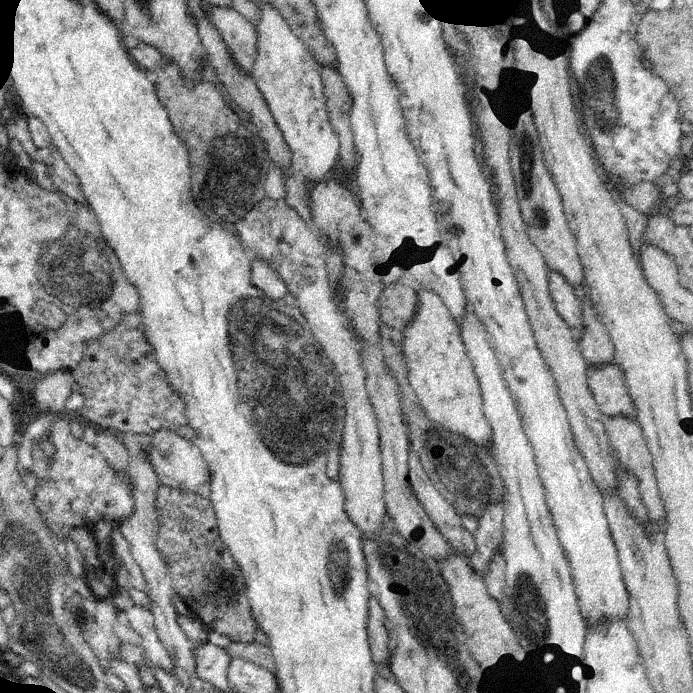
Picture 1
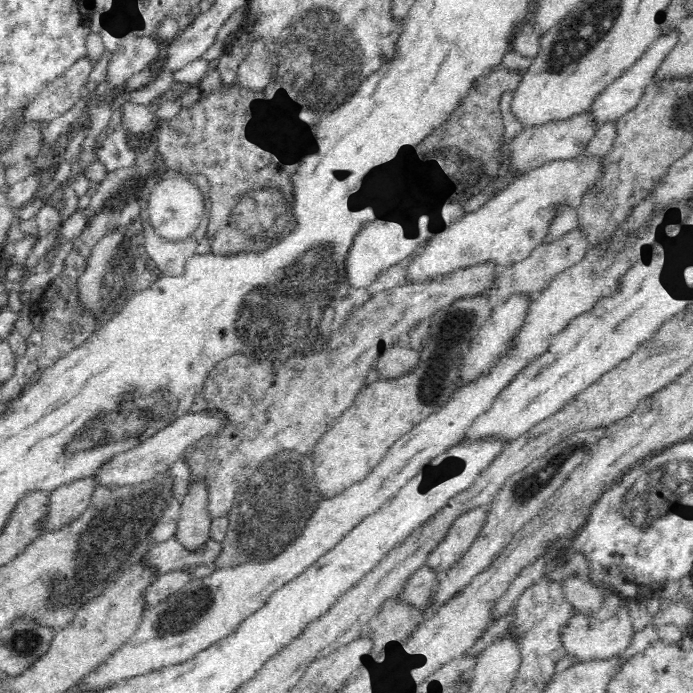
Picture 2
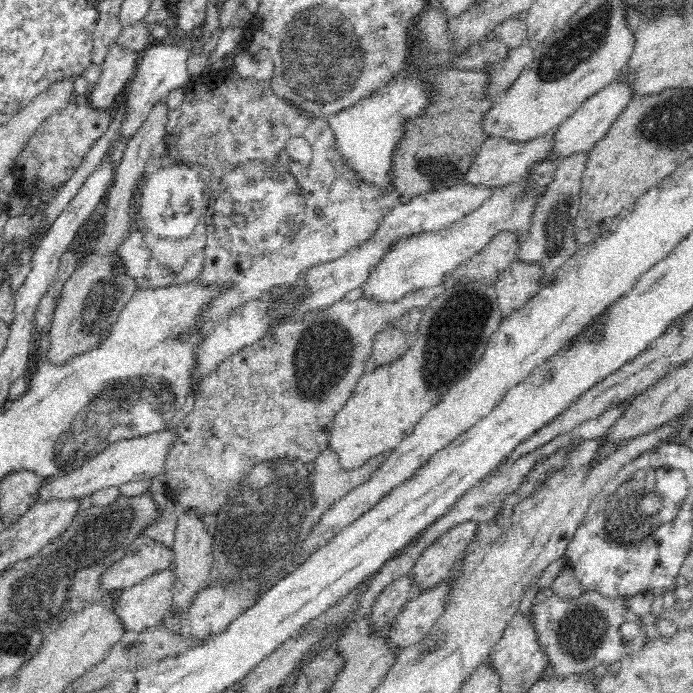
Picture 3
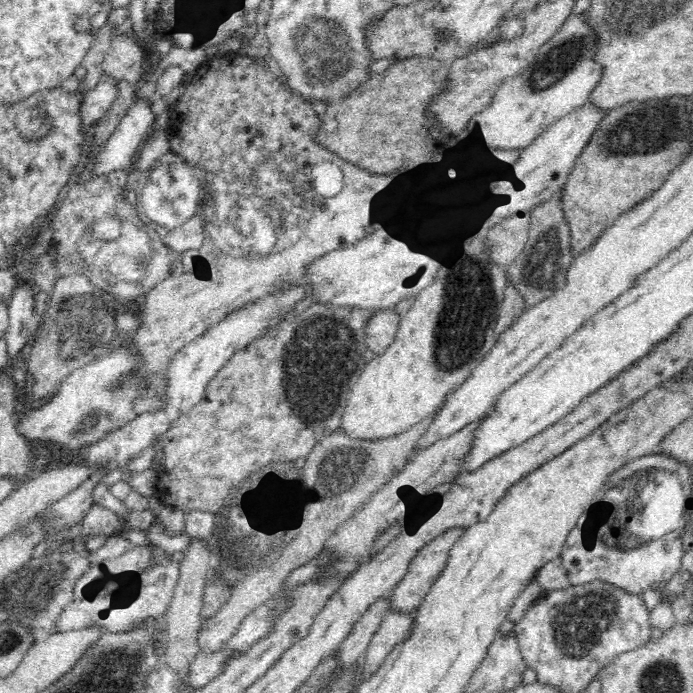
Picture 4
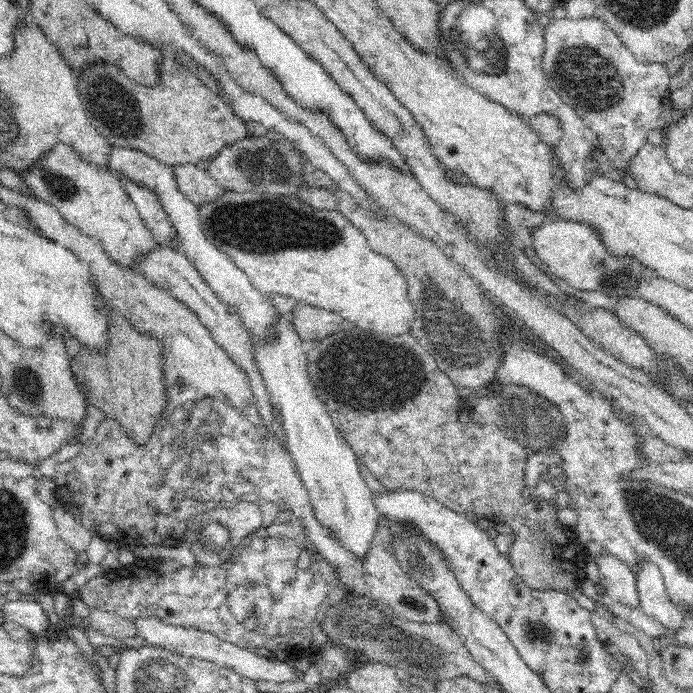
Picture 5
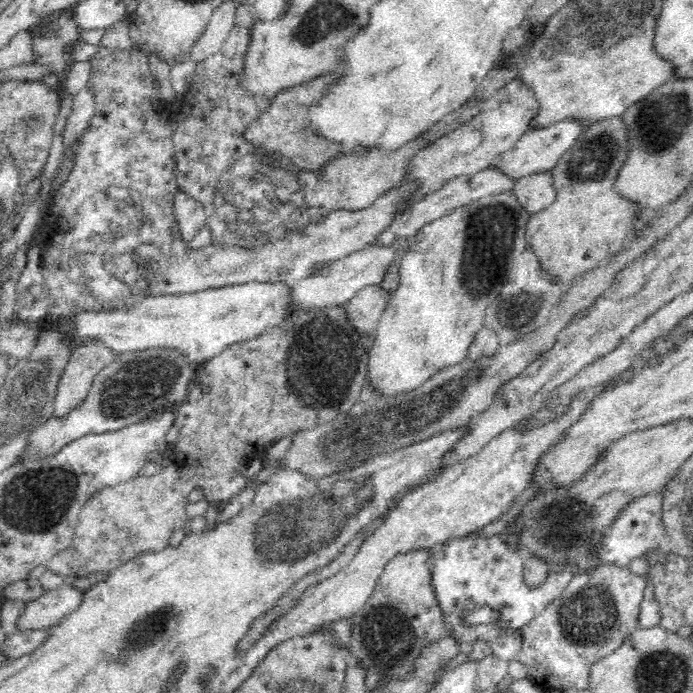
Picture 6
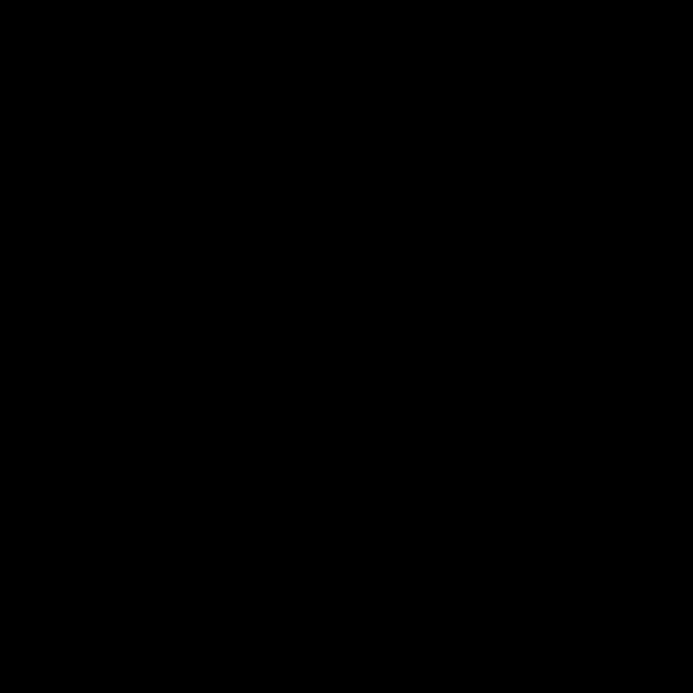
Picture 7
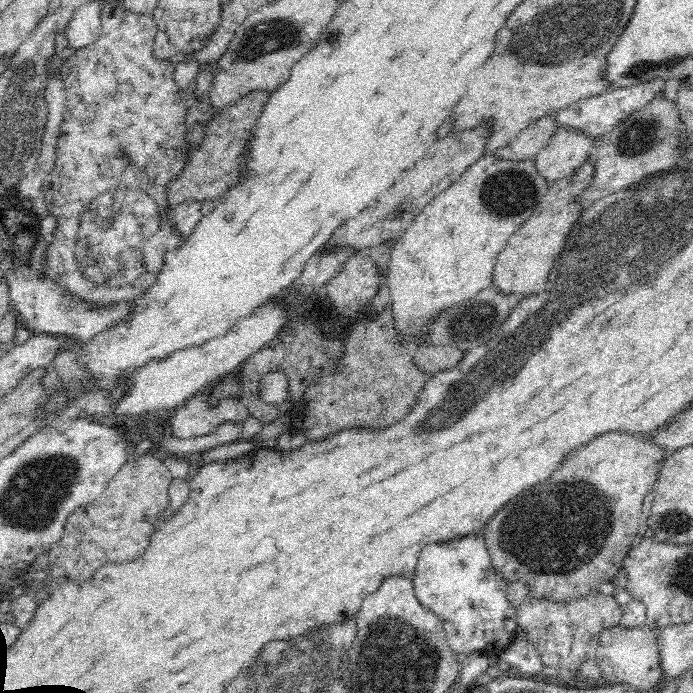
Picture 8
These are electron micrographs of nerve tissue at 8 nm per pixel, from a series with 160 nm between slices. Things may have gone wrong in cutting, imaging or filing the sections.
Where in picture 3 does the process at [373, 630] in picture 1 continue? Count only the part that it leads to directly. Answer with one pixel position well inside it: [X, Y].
[43, 523]

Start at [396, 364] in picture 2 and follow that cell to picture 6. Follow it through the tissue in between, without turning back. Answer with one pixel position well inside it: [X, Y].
[365, 309]

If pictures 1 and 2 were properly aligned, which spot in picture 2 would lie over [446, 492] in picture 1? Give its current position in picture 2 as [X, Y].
[251, 495]

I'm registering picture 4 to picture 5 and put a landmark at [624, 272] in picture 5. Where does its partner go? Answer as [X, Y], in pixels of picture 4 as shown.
[389, 631]

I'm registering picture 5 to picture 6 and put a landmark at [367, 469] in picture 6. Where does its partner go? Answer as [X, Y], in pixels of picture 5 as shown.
[466, 312]

